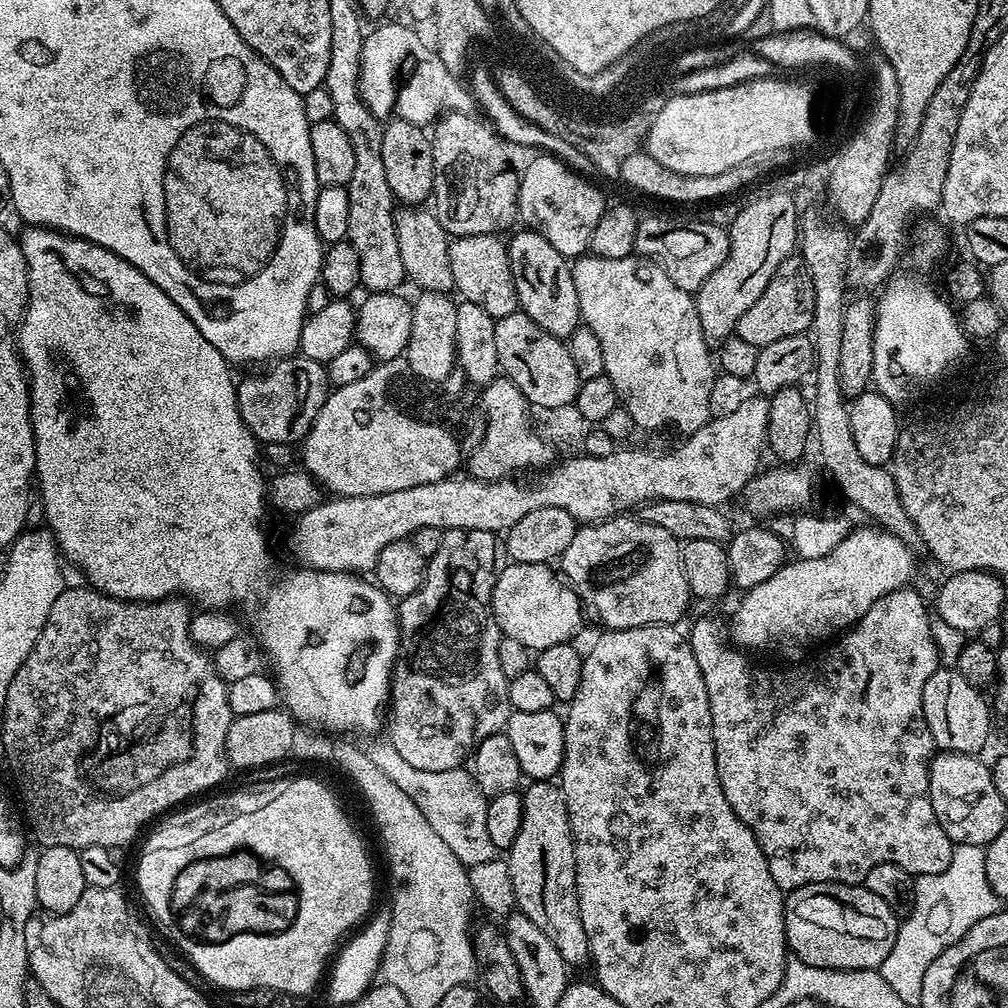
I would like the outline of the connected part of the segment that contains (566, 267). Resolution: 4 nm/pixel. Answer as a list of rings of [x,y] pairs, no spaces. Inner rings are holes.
[[[523,230],[513,240],[507,241],[510,270],[514,274],[516,302],[519,311],[524,312],[546,334],[554,334],[554,338],[567,341],[576,328],[581,327],[580,303],[578,290],[574,286],[572,264],[569,257],[563,256],[542,234],[531,230]]]

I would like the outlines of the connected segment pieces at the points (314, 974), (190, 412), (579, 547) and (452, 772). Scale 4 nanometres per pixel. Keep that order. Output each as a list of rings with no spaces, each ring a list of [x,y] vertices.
[[[297,775],[292,778],[292,788],[288,788],[288,792],[284,792],[284,796],[276,800],[276,804],[268,804],[264,812],[256,812],[256,816],[244,816],[244,820],[236,820],[236,824],[228,824],[228,828],[220,828],[220,832],[212,832],[212,836],[204,836],[204,840],[196,840],[196,844],[188,844],[188,848],[180,848],[180,852],[156,852],[156,856],[148,856],[148,860],[140,861],[144,868],[134,868],[134,878],[149,910],[156,915],[156,920],[164,927],[165,934],[188,955],[189,962],[210,983],[225,988],[228,994],[270,987],[277,994],[307,997],[307,992],[319,982],[320,975],[325,975],[341,941],[374,908],[372,895],[376,892],[376,880],[372,877],[372,860],[364,849],[364,840],[348,821],[348,816],[344,813],[343,806],[336,801],[335,794],[322,781],[311,780],[308,776]]]
[[[28,226],[23,230],[25,232],[21,235],[19,234],[18,241],[22,254],[25,256],[26,266],[28,267],[28,303],[24,311],[23,320],[21,320],[18,327],[18,351],[21,360],[24,361],[24,371],[28,377],[28,397],[32,403],[32,429],[34,430],[34,438],[36,439],[36,470],[34,476],[38,481],[38,488],[40,484],[40,500],[44,503],[43,523],[52,532],[52,537],[56,540],[59,555],[63,557],[65,561],[68,559],[74,567],[80,568],[81,574],[88,579],[85,581],[87,581],[91,587],[95,588],[96,591],[104,592],[107,596],[113,596],[119,600],[155,602],[169,598],[187,598],[193,605],[195,605],[194,603],[200,604],[196,606],[204,610],[232,610],[235,604],[244,604],[245,610],[248,611],[248,620],[252,623],[253,634],[251,633],[251,635],[258,641],[259,647],[263,649],[266,656],[266,651],[268,651],[268,656],[272,659],[272,669],[270,669],[270,672],[276,681],[277,688],[280,689],[280,698],[283,707],[291,712],[293,717],[295,717],[301,725],[315,726],[317,729],[327,730],[332,734],[376,732],[379,728],[381,731],[382,717],[385,715],[386,705],[390,700],[392,669],[396,667],[400,650],[400,621],[398,619],[397,605],[394,603],[393,597],[381,590],[379,584],[373,582],[371,579],[365,578],[363,575],[350,572],[318,572],[315,568],[300,566],[297,567],[297,572],[290,573],[281,584],[272,584],[272,552],[268,549],[268,536],[264,533],[264,515],[270,512],[270,501],[266,495],[266,476],[264,480],[263,474],[260,473],[259,460],[261,462],[262,452],[258,447],[256,437],[252,435],[252,432],[246,426],[246,422],[242,418],[242,414],[238,410],[238,402],[236,401],[237,381],[235,379],[232,380],[233,369],[230,367],[228,361],[225,360],[224,355],[218,350],[214,350],[214,346],[210,346],[210,342],[206,342],[206,338],[202,338],[198,326],[194,326],[194,322],[190,322],[190,318],[187,314],[185,314],[163,290],[154,282],[150,282],[150,278],[146,278],[142,274],[142,270],[131,267],[118,254],[114,254],[94,242],[83,240],[81,236],[70,236],[51,228]]]
[[[624,514],[611,520],[602,520],[579,529],[578,535],[560,556],[559,571],[563,579],[576,589],[583,607],[590,610],[604,623],[608,630],[618,628],[637,628],[647,624],[676,624],[684,616],[688,608],[690,593],[686,574],[682,566],[681,541],[670,534],[670,530],[662,530],[662,526],[648,524],[639,518],[627,520]]]
[[[383,742],[373,749],[371,756],[379,768],[415,802],[434,831],[442,837],[466,867],[482,864],[495,859],[497,848],[487,833],[486,810],[487,797],[476,787],[471,773],[464,768],[451,768],[448,771],[417,770],[406,762],[395,750],[391,742]]]

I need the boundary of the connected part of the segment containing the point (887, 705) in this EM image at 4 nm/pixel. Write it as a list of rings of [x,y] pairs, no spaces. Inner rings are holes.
[[[905,586],[878,598],[864,617],[847,629],[835,641],[836,645],[829,650],[828,656],[820,656],[809,664],[800,664],[797,668],[788,668],[779,672],[776,668],[759,668],[747,660],[739,647],[730,643],[729,637],[720,629],[720,624],[710,617],[704,616],[690,631],[692,653],[698,662],[698,670],[702,670],[702,678],[706,682],[706,694],[710,698],[710,718],[714,730],[714,750],[718,762],[718,782],[722,782],[722,794],[726,794],[726,802],[730,802],[730,810],[742,818],[742,822],[754,834],[758,846],[762,846],[762,854],[768,856],[770,874],[774,874],[774,882],[778,882],[780,891],[787,894],[807,884],[859,884],[863,885],[866,874],[879,864],[902,866],[913,877],[926,874],[942,874],[946,866],[950,866],[952,849],[951,838],[942,830],[938,818],[934,814],[934,806],[930,802],[930,782],[928,769],[934,755],[934,745],[930,726],[926,726],[926,718],[922,710],[922,690],[936,669],[941,667],[940,652],[936,649],[936,636],[932,633],[930,608],[912,589]]]

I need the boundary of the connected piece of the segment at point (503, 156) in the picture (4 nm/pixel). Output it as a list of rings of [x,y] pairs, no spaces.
[[[445,112],[438,120],[436,120],[434,127],[430,132],[432,153],[434,154],[434,182],[432,183],[431,199],[433,201],[436,200],[434,211],[438,218],[438,222],[447,230],[449,237],[452,238],[457,236],[477,236],[478,234],[486,234],[487,236],[500,234],[503,233],[503,228],[510,227],[512,219],[515,221],[518,216],[518,205],[520,202],[520,177],[517,169],[512,169],[512,164],[508,161],[508,152],[506,150],[508,148],[506,147],[505,141],[501,139],[499,133],[487,119],[481,118],[480,116],[479,118],[476,117],[476,114],[471,114],[470,112]]]

